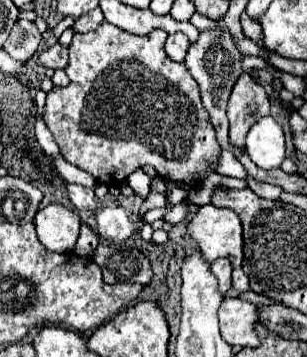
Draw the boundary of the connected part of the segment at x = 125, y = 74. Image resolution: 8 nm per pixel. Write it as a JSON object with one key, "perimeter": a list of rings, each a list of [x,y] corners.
{"perimeter":[[[102,22],[96,30],[74,36],[68,48],[70,60],[66,66],[70,84],[48,92],[44,122],[52,132],[60,154],[70,164],[90,172],[100,184],[118,186],[134,170],[154,166],[158,176],[168,182],[196,186],[198,176],[208,172],[210,164],[218,160],[220,146],[216,142],[214,126],[206,116],[206,108],[200,102],[198,84],[186,64],[174,62],[166,56],[166,38],[168,34],[160,28],[146,36],[134,36]]]}

